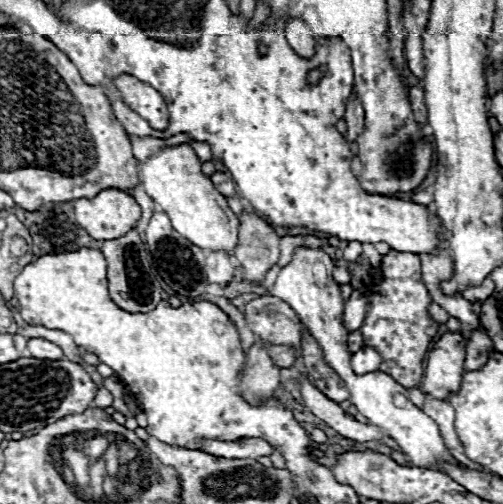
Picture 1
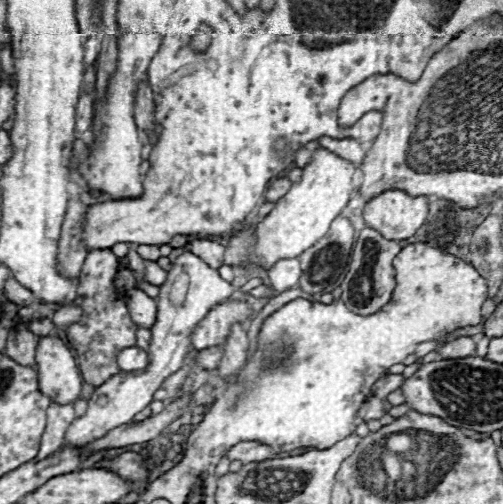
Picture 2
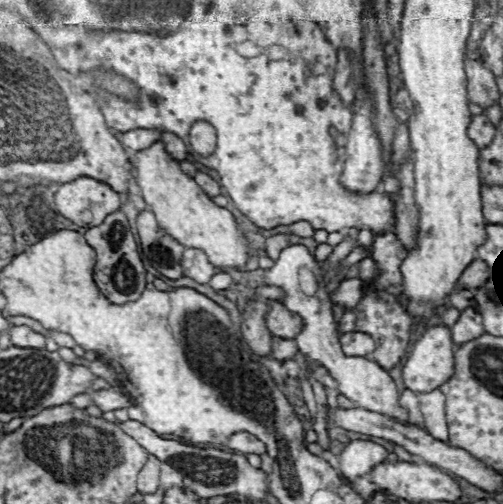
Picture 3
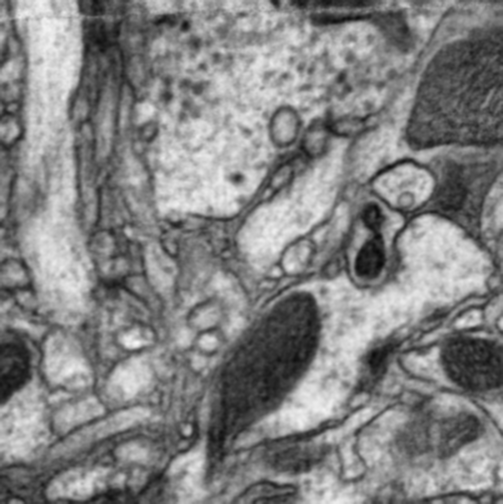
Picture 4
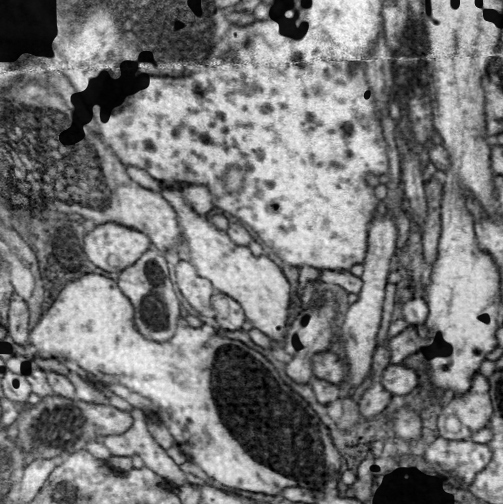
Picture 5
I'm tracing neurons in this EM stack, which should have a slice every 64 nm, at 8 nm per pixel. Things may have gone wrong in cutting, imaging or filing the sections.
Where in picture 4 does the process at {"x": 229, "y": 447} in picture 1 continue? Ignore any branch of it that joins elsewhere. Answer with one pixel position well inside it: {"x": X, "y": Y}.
{"x": 245, "y": 440}

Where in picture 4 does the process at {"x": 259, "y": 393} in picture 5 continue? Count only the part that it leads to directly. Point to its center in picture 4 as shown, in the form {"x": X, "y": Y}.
{"x": 309, "y": 351}

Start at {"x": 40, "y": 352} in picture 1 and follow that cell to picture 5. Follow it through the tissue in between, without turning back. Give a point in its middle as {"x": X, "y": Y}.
{"x": 61, "y": 387}

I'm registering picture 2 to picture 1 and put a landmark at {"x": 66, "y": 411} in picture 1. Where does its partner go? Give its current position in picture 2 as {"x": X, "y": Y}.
{"x": 436, "y": 411}

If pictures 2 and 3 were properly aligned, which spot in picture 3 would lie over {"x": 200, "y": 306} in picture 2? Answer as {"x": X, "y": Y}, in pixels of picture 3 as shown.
{"x": 285, "y": 293}

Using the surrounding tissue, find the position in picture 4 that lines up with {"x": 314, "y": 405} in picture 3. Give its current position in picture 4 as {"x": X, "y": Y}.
{"x": 184, "y": 398}

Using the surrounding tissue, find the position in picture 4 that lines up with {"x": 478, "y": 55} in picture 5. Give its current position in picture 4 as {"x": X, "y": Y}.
{"x": 31, "y": 17}

